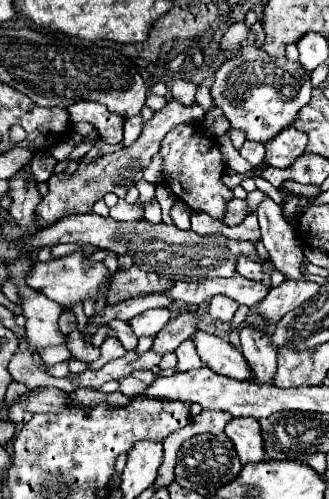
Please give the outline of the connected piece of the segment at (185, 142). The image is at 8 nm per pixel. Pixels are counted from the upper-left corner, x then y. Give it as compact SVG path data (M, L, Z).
M177 124L173 132L165 134L159 154L163 158L163 180L171 188L171 192L179 200L183 200L191 210L201 210L211 214L213 218L221 218L227 200L233 198L233 192L221 182L225 164L217 140L209 138L203 126Z

